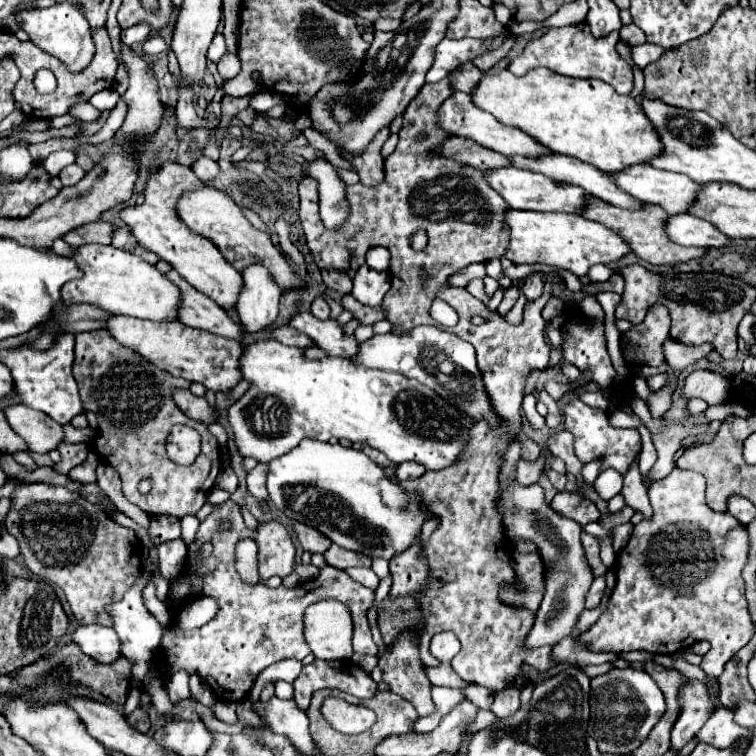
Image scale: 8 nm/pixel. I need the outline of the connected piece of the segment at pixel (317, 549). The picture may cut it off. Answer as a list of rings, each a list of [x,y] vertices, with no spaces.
[[[293,523],[293,529],[297,533],[297,539],[301,547],[309,553],[325,553],[331,547],[331,539],[327,539],[321,531],[305,525],[305,523]]]

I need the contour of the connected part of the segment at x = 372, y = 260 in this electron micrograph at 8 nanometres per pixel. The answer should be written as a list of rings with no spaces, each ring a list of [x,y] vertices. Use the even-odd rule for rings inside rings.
[[[371,247],[371,251],[367,251],[367,265],[375,271],[389,271],[389,251],[385,247]]]

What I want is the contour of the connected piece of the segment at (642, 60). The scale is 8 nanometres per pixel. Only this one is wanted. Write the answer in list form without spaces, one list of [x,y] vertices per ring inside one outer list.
[[[643,43],[643,45],[633,47],[631,53],[633,53],[635,65],[641,67],[641,69],[645,69],[649,63],[657,61],[657,59],[665,53],[665,47],[659,47],[659,45],[655,45],[655,43]]]

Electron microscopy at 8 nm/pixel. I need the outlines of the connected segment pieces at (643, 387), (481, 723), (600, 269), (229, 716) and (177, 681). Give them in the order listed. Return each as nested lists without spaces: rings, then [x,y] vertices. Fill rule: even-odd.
[[[633,377],[633,389],[634,393],[643,400],[646,400],[651,395],[651,389],[649,389],[647,381],[641,379],[641,377]]]
[[[479,711],[477,713],[477,719],[469,725],[469,733],[477,733],[477,731],[481,731],[481,729],[487,729],[487,727],[491,727],[491,725],[495,725],[497,723],[497,717],[495,717],[495,713],[493,711]]]
[[[595,265],[595,267],[591,267],[589,269],[589,273],[587,273],[587,277],[591,279],[591,281],[607,281],[609,277],[611,277],[611,267],[605,267],[605,265]]]
[[[219,701],[215,705],[215,717],[219,717],[221,721],[225,721],[228,724],[235,724],[239,721],[237,713],[235,713],[235,703],[225,703],[225,701]]]
[[[183,669],[175,671],[175,673],[169,677],[169,681],[167,681],[167,691],[169,691],[169,697],[171,697],[173,703],[191,697],[191,689],[189,689],[189,673],[183,671]]]

